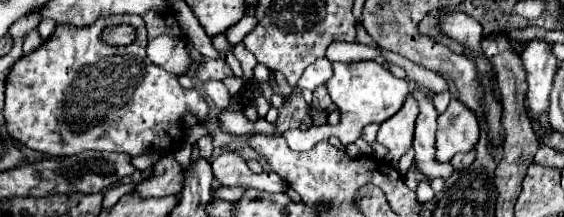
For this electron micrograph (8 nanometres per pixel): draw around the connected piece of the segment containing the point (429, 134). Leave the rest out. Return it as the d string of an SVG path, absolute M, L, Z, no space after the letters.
M416 90L420 114L418 114L418 120L416 120L416 134L414 134L414 142L412 142L412 148L416 152L414 164L428 180L434 180L434 178L446 180L446 178L450 178L454 168L452 168L450 162L438 162L436 160L434 142L436 142L436 130L438 130L438 124L436 124L438 112L434 110L434 106L426 98L426 94L432 94L432 92Z

